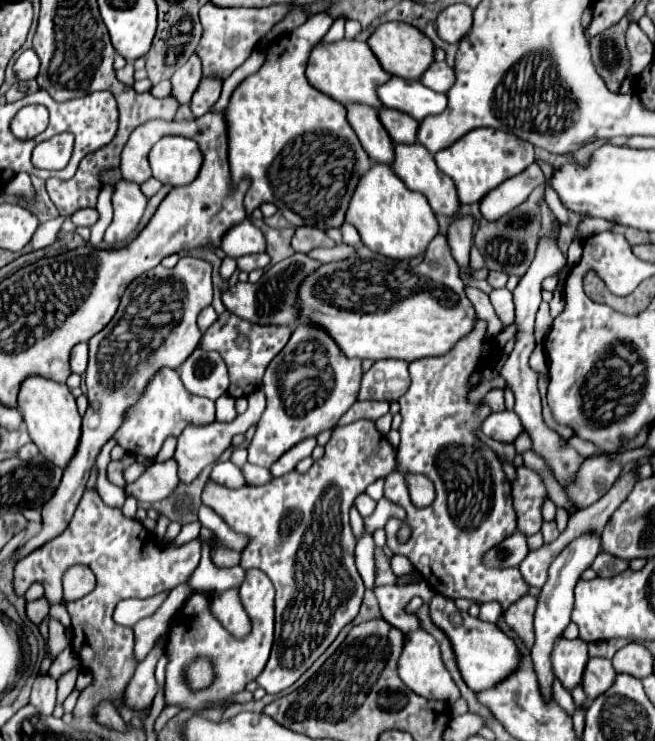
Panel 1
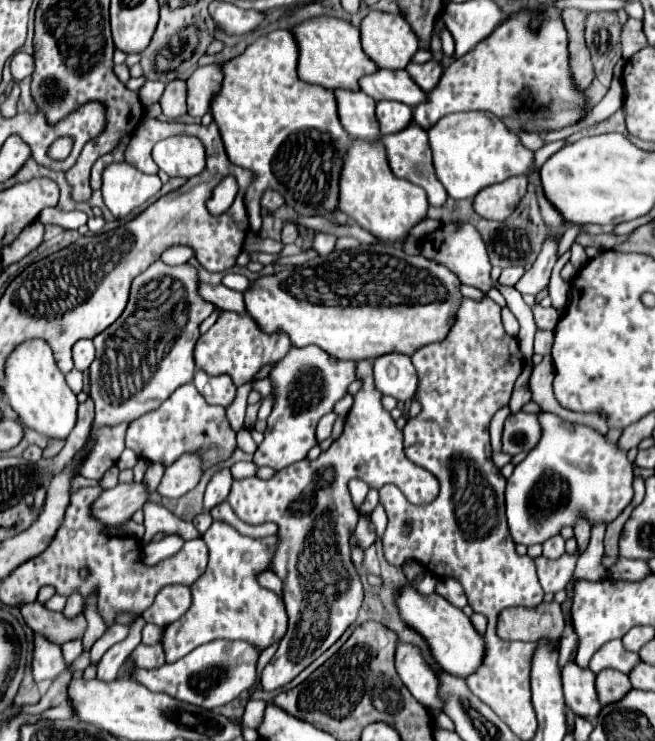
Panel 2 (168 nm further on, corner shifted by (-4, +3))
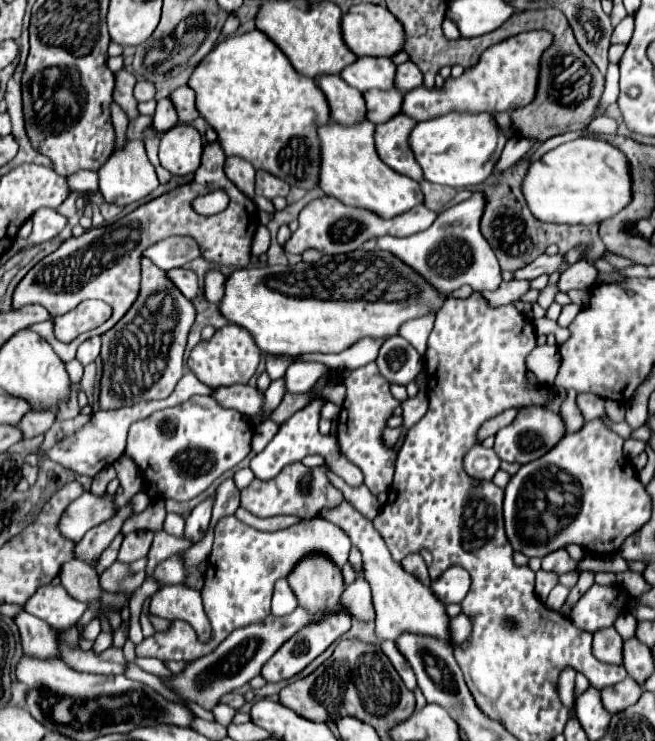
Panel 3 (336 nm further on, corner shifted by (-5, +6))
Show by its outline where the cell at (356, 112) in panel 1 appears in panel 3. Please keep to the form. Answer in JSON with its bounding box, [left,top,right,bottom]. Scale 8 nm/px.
[317,75,365,125]

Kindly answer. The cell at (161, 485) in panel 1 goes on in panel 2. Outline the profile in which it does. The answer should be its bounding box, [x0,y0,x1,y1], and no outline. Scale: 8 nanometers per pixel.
[92,484,146,528]

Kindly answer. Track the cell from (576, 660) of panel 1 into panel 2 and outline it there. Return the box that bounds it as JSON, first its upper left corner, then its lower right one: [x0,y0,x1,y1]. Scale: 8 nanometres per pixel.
[562,662,602,720]

